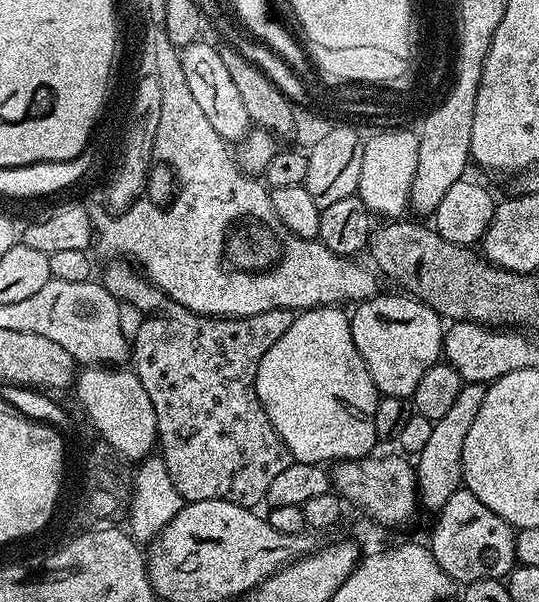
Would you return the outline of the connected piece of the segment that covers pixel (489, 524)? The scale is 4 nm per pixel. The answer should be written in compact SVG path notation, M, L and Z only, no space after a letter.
M461 488L447 500L437 514L430 548L444 574L465 585L482 579L501 580L516 565L516 531L508 521L495 515L469 489Z

